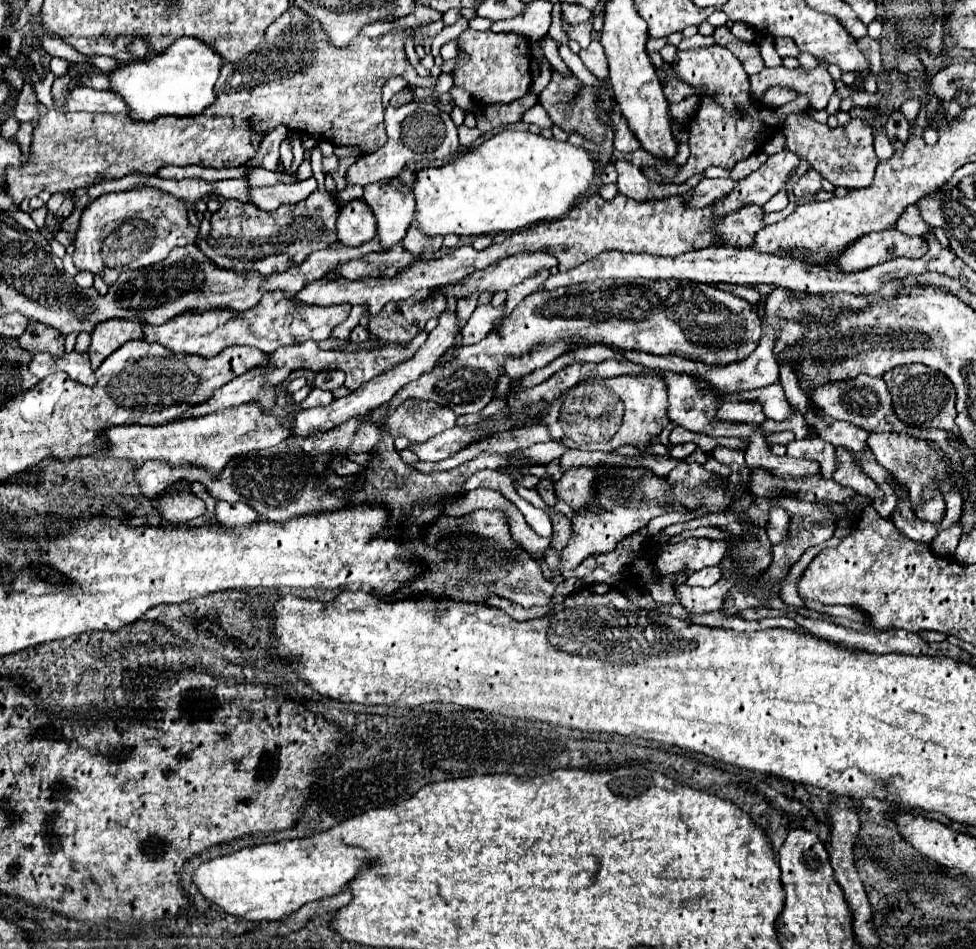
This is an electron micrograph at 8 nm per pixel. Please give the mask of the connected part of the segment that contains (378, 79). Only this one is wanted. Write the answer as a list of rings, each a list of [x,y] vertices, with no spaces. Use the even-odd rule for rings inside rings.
[[[443,20],[427,22],[417,28],[413,34],[385,34],[379,38],[357,36],[347,48],[337,48],[327,42],[327,34],[319,30],[319,22],[307,22],[303,28],[271,28],[263,38],[263,46],[253,50],[241,62],[227,62],[221,68],[221,76],[215,84],[217,100],[207,106],[201,114],[183,116],[177,120],[155,120],[155,122],[123,122],[119,114],[91,114],[91,112],[57,112],[53,106],[51,84],[53,74],[45,72],[45,78],[35,82],[35,90],[39,102],[47,106],[47,114],[39,118],[39,126],[33,130],[31,156],[23,158],[23,168],[7,168],[7,190],[9,196],[21,204],[23,198],[33,198],[39,190],[61,192],[61,190],[77,190],[89,188],[97,182],[123,178],[131,172],[157,174],[163,166],[189,166],[199,164],[207,168],[233,168],[245,166],[257,156],[257,148],[251,142],[251,130],[259,130],[259,134],[267,136],[279,124],[285,124],[291,132],[309,134],[315,140],[331,142],[333,146],[357,146],[365,154],[379,150],[387,142],[387,132],[383,124],[383,104],[381,104],[381,88],[393,76],[403,76],[411,86],[429,88],[435,85],[436,78],[431,76],[420,78],[405,56],[405,40],[421,42],[425,38],[433,40],[445,28]]]

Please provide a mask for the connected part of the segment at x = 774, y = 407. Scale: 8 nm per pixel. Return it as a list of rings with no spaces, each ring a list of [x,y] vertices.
[[[775,382],[775,384],[767,386],[767,388],[761,388],[761,390],[733,394],[733,396],[729,396],[729,400],[759,402],[763,406],[763,412],[767,414],[767,418],[771,418],[775,422],[785,422],[795,414],[795,408],[787,402],[783,386],[779,382]]]

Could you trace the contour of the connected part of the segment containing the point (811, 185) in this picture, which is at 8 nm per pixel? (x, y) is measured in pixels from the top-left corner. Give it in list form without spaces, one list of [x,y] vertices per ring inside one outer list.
[[[807,170],[805,176],[801,176],[801,180],[795,184],[795,196],[797,198],[811,198],[821,190],[821,176],[817,170]]]

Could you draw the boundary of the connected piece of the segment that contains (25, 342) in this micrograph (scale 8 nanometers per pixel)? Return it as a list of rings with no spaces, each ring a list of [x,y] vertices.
[[[29,322],[27,332],[23,332],[23,336],[19,336],[19,344],[25,350],[31,352],[49,352],[53,356],[63,356],[65,354],[65,336],[41,322]]]

